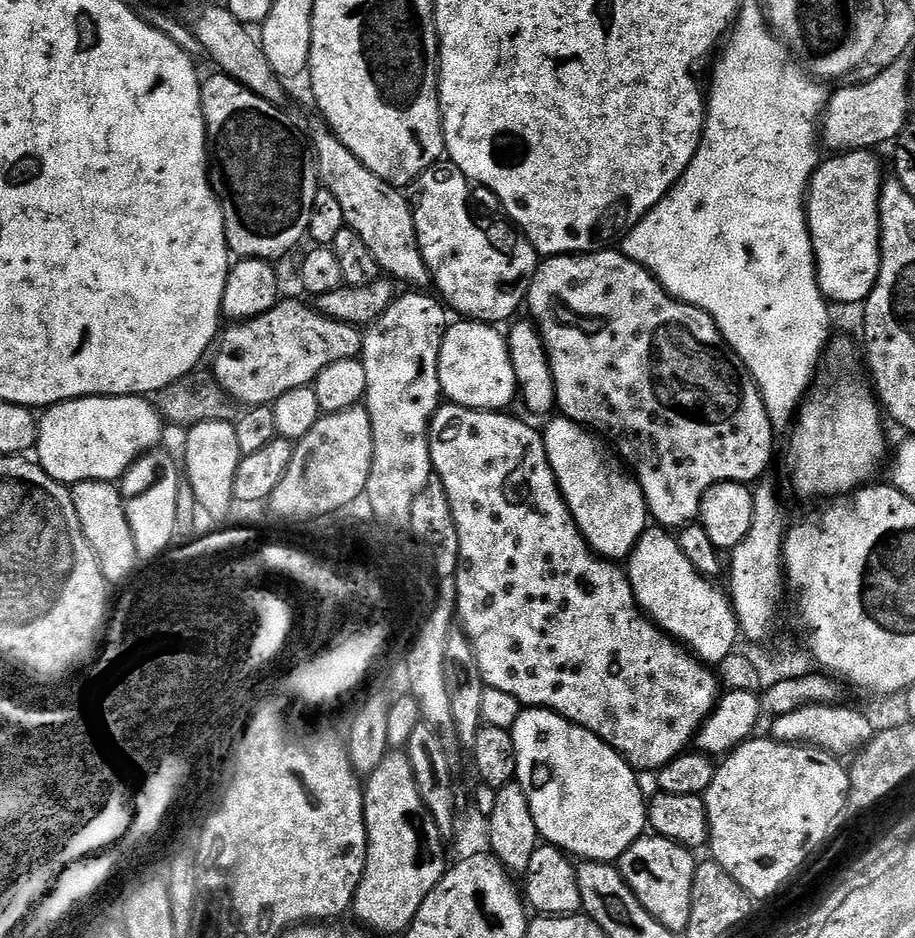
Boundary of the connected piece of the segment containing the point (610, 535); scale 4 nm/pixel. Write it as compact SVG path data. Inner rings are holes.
M552 418L545 424L548 425L542 428L542 435L548 464L554 470L556 485L564 495L570 514L585 542L603 559L627 561L636 549L640 535L650 527L648 503L639 482L625 471L621 461L610 451L609 445L593 435L583 424L575 424L563 418Z

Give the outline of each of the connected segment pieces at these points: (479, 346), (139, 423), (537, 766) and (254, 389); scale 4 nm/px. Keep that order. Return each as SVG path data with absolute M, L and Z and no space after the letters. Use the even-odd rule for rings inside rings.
M467 318L459 322L461 324L449 323L440 347L438 378L441 393L453 404L477 408L480 412L507 409L507 404L517 399L518 389L505 333L499 327Z
M143 396L63 400L39 417L34 456L47 476L65 486L81 480L116 482L139 456L159 445L160 426L162 419L153 401Z
M525 707L510 731L516 755L515 783L525 792L541 841L554 845L569 857L580 856L581 861L616 862L635 840L645 835L649 827L648 806L646 795L636 781L637 769L609 744L548 708Z
M284 298L266 314L225 327L211 357L219 391L240 406L271 406L282 394L309 387L326 366L355 360L363 353L364 338L357 325L325 316L313 305L312 308L300 300Z

